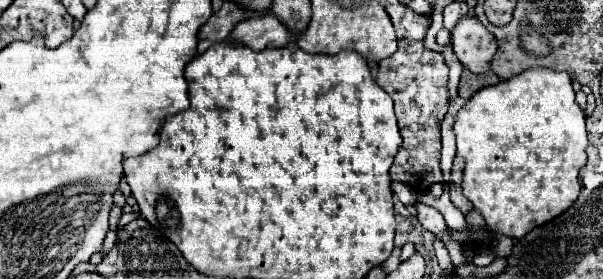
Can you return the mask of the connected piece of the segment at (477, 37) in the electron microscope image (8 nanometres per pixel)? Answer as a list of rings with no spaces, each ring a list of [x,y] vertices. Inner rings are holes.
[[[463,18],[451,34],[455,56],[475,74],[489,72],[489,62],[497,50],[497,40],[477,18]]]

